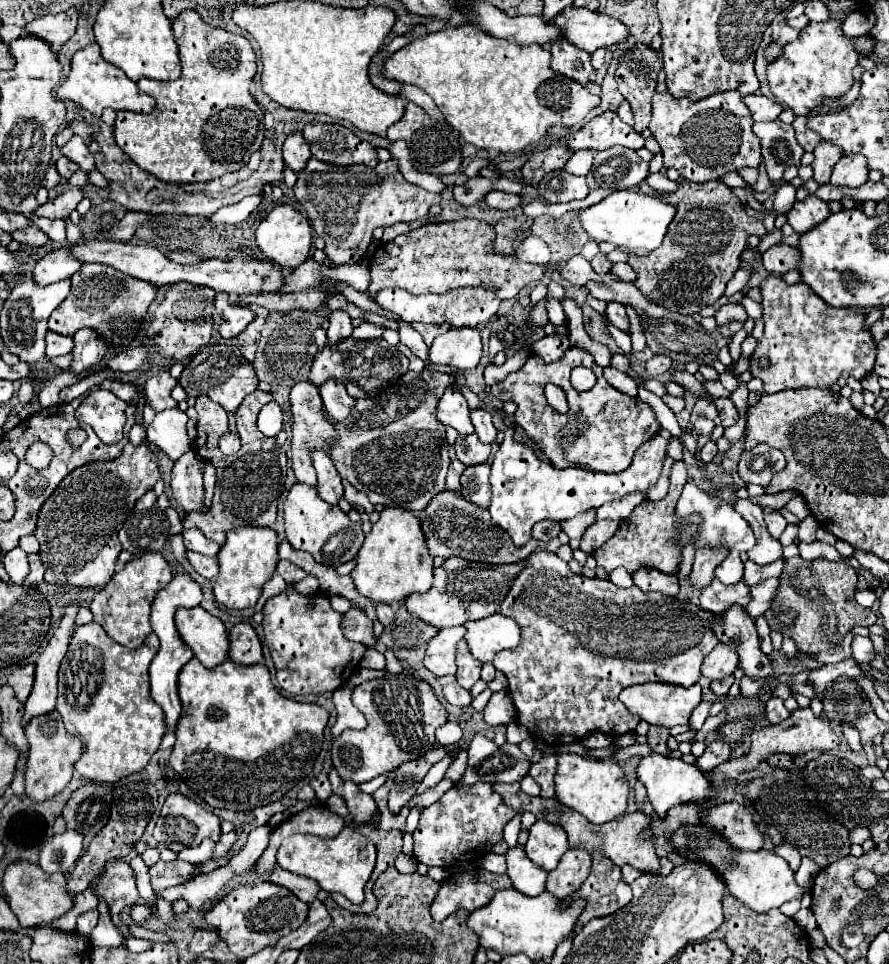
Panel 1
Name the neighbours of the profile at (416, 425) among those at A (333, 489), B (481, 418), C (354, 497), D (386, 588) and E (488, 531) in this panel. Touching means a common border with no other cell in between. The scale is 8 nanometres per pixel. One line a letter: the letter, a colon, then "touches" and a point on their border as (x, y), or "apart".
A: touches (335, 467)
B: apart
C: touches (359, 491)
D: touches (401, 507)
E: touches (429, 501)

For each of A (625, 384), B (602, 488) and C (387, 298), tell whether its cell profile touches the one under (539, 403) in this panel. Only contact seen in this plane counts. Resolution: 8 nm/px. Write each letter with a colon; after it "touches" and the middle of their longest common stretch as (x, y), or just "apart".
A: touches (615, 387)
B: touches (603, 471)
C: apart

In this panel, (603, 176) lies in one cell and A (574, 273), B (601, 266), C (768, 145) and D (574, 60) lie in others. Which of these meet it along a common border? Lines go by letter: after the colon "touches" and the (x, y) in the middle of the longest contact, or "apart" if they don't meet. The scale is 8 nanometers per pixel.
A: apart
B: apart
C: apart
D: apart

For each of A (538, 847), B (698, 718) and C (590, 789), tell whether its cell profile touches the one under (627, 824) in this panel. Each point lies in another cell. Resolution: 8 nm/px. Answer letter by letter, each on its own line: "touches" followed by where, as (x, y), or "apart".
A: touches (567, 835)
B: apart
C: touches (595, 823)

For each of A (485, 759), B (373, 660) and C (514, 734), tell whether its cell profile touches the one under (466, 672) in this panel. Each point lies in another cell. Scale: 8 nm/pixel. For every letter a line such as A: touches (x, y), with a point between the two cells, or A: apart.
A: apart
B: apart
C: apart

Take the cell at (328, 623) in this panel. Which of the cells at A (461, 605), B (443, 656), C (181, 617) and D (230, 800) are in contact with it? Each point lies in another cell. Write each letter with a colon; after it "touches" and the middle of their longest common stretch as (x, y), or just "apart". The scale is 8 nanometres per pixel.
A: apart
B: apart
C: apart
D: touches (286, 694)

